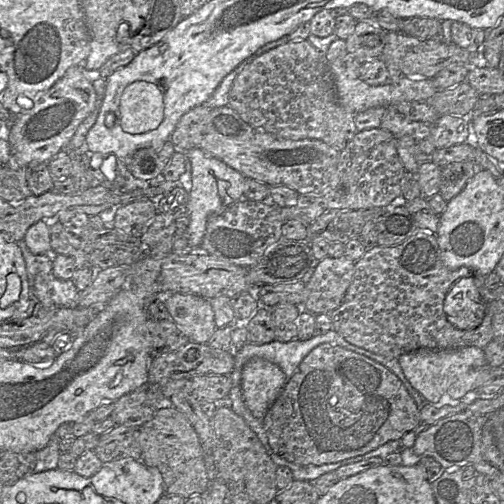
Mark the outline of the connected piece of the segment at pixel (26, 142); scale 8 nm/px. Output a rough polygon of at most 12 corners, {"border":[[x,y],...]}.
{"border":[[83,65],[71,67],[8,130],[23,166],[48,163],[94,110]]}

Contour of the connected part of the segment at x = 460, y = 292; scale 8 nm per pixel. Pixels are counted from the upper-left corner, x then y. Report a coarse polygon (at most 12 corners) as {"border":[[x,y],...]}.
{"border":[[462,277],[444,300],[447,320],[471,330],[485,317],[474,277]]}

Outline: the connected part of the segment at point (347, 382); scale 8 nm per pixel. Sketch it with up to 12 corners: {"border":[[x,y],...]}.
{"border":[[329,343],[262,421],[273,452],[336,463],[400,440],[420,408]]}

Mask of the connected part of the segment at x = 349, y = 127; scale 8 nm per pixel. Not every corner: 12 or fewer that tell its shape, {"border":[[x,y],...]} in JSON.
{"border":[[307,39],[248,64],[228,105],[258,130],[339,152],[358,132]]}

